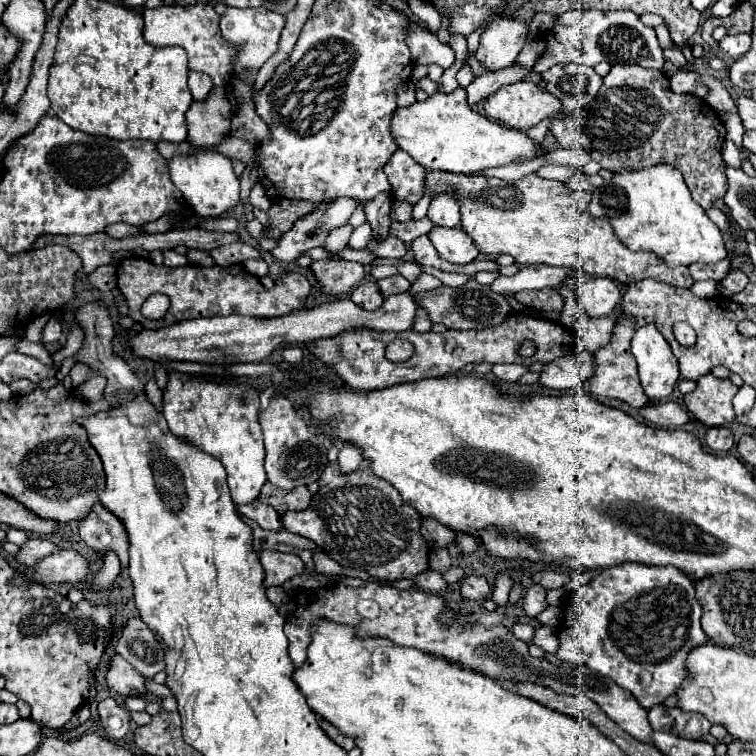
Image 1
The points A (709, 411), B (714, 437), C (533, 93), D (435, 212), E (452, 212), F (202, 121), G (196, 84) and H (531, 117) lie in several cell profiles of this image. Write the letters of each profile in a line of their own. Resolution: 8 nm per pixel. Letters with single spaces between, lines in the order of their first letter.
A
B
C H
D E
F
G

